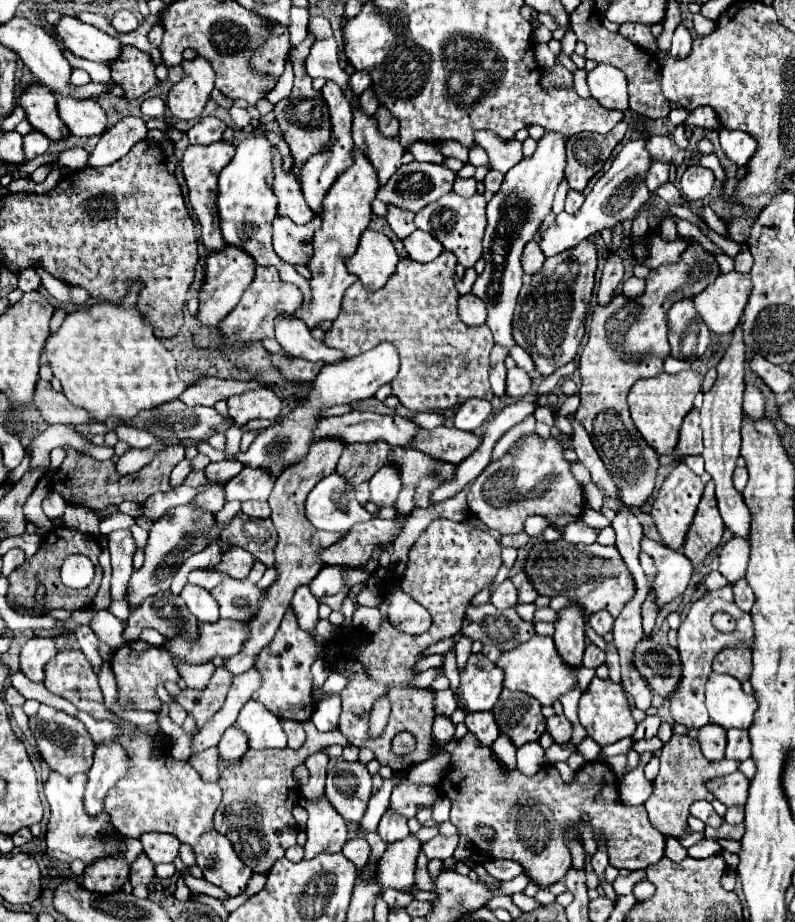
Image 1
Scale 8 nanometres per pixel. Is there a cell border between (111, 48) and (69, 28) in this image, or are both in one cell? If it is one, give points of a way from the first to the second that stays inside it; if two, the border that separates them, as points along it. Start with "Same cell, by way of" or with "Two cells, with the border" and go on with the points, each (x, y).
Same cell, by way of (90, 36)

